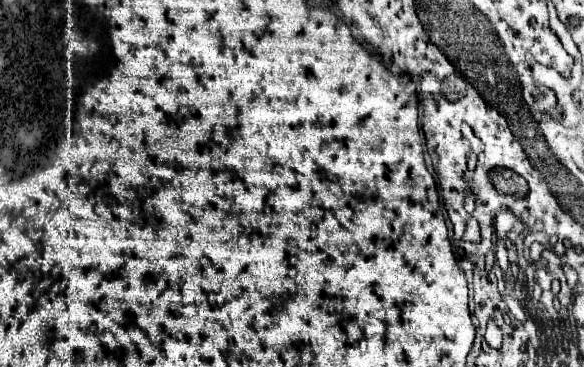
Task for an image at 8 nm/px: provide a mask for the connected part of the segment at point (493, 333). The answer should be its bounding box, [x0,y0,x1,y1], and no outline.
[484,318,503,349]

